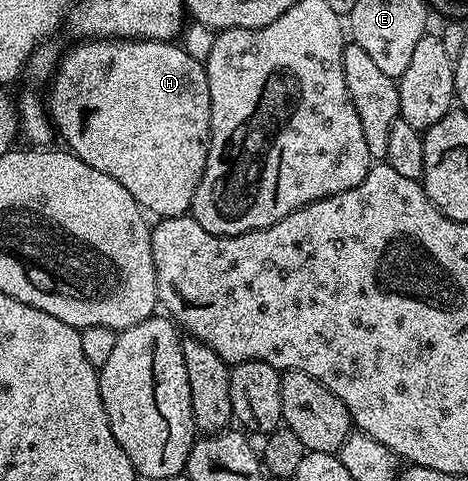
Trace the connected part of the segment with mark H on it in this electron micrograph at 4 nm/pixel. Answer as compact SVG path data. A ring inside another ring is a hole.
M86 39L78 43L75 49L68 50L63 57L60 57L54 71L54 78L50 81L48 116L57 136L58 133L62 136L61 144L84 163L88 163L88 167L96 167L96 171L104 171L104 175L112 175L112 179L116 179L116 183L120 183L124 191L128 191L128 195L132 195L132 199L136 199L136 203L141 205L147 214L155 213L155 218L158 219L189 214L194 204L196 187L204 175L206 156L210 146L210 92L208 91L205 64L192 59L192 55L181 44L169 41Z

